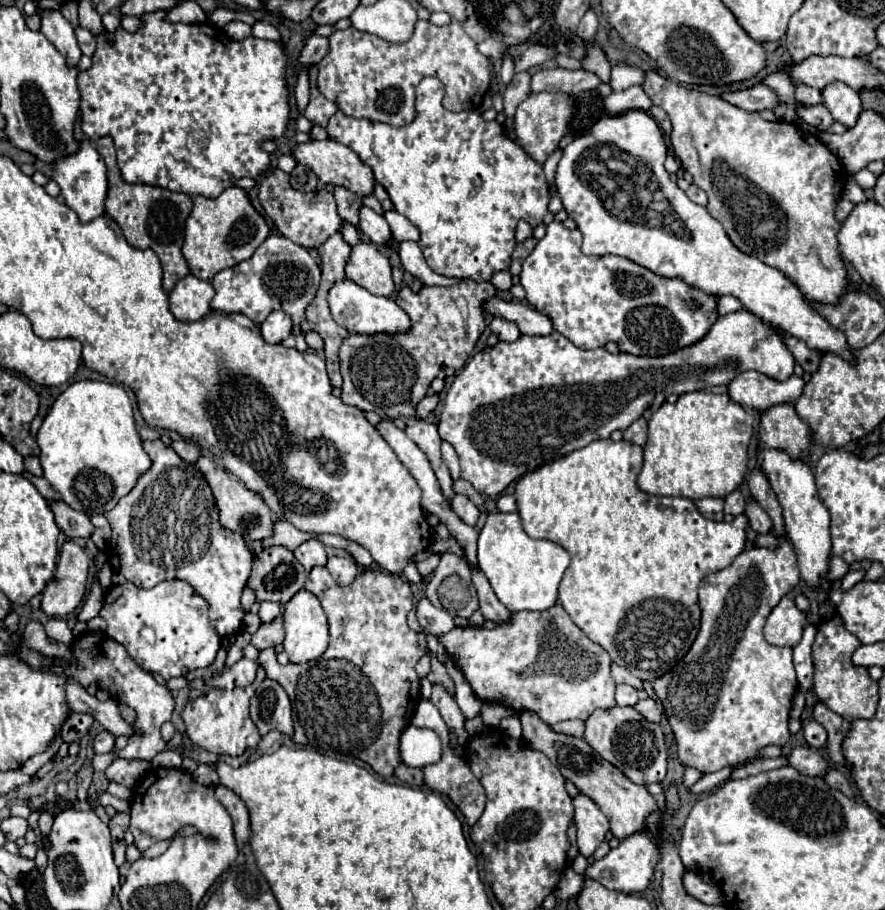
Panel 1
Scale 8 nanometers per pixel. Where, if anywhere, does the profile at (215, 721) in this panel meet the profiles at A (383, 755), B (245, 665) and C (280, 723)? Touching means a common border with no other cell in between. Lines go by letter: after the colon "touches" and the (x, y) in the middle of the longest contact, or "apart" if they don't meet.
A: touches (263, 669)
B: touches (238, 687)
C: touches (249, 712)

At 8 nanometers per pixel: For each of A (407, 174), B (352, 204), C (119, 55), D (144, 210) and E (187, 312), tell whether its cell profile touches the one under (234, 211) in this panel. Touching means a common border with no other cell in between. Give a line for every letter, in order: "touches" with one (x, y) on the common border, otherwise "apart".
A: apart
B: apart
C: touches (213, 197)
D: touches (183, 237)
E: touches (199, 277)

